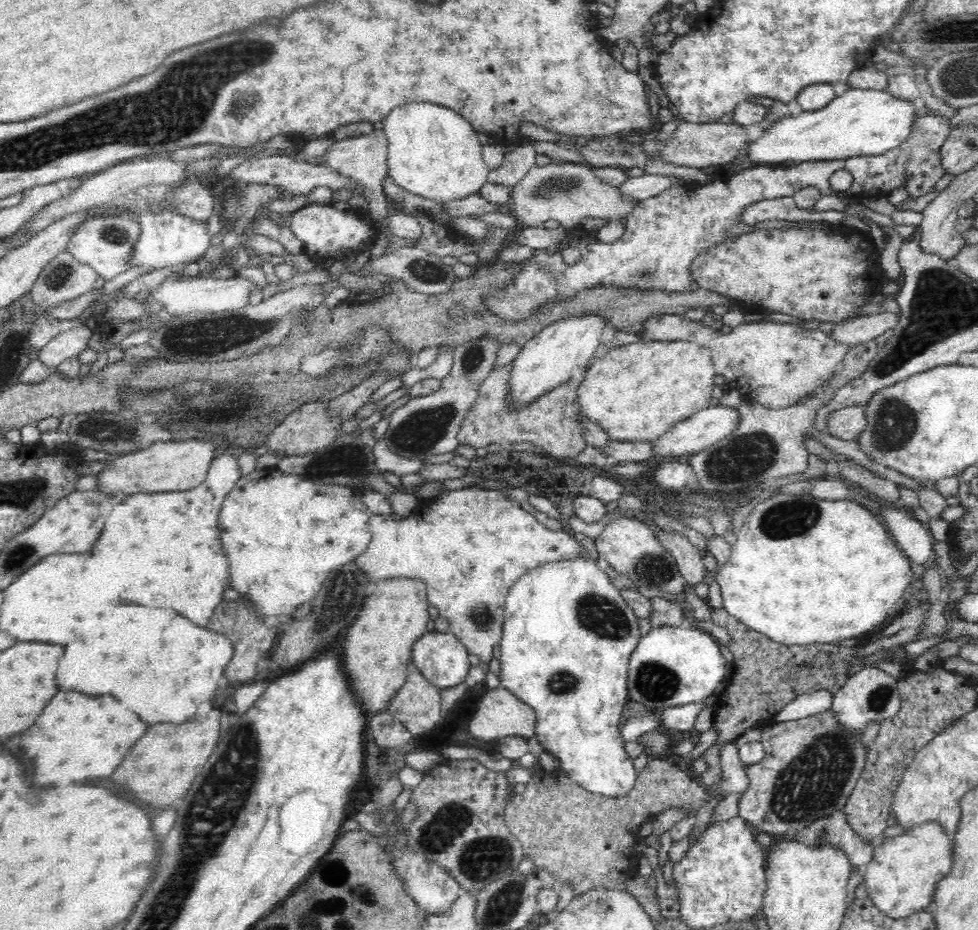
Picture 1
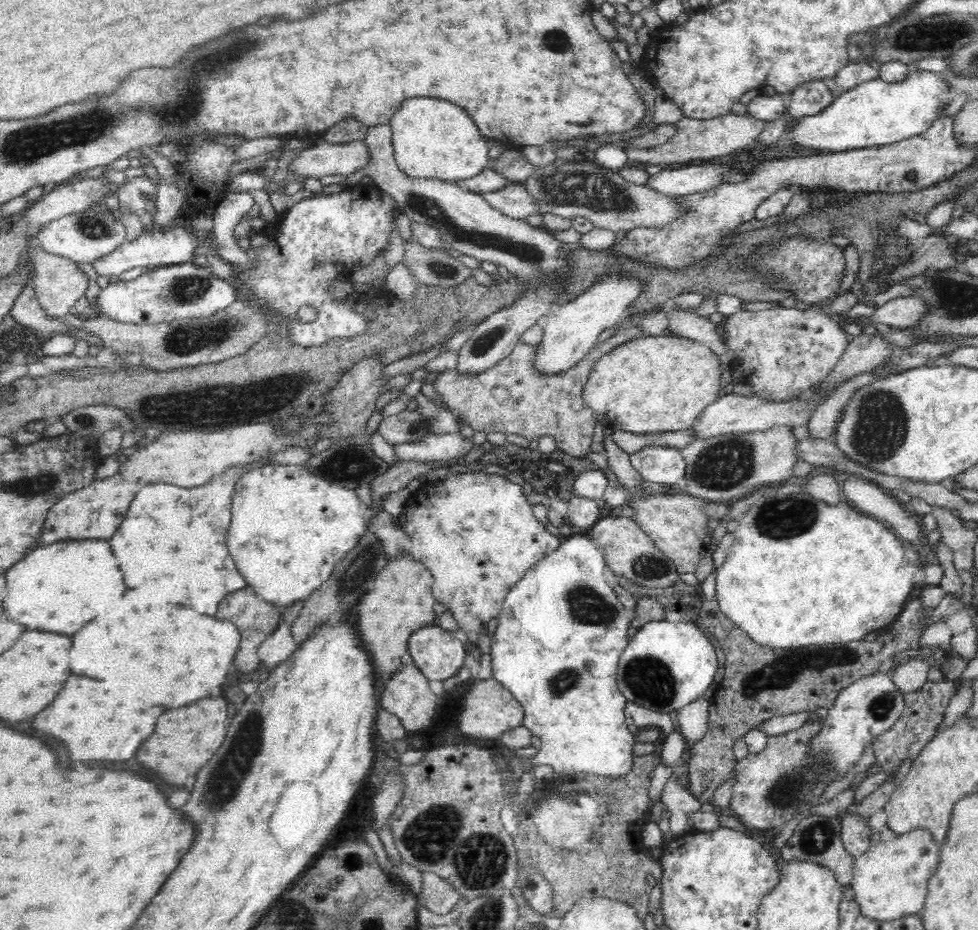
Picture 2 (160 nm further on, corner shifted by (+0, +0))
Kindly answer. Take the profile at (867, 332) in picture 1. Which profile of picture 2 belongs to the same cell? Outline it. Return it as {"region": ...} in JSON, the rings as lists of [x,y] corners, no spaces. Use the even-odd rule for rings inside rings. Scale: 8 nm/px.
{"region":[[[897,297],[891,299],[882,306],[876,306],[870,316],[875,322],[881,322],[890,328],[909,328],[920,318],[924,318],[924,299],[916,297]]]}

